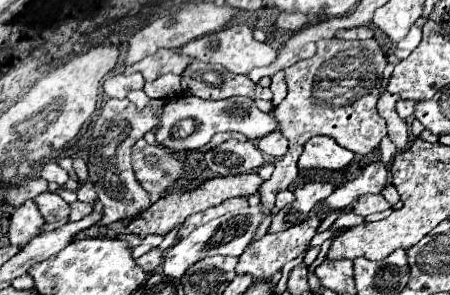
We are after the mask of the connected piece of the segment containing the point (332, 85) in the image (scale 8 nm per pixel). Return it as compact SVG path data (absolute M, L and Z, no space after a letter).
M320 40L316 56L310 60L300 60L294 66L286 68L286 98L274 108L274 118L280 124L280 132L288 138L288 152L276 162L276 170L270 180L260 186L260 208L262 222L250 244L260 240L272 218L274 198L280 190L286 190L298 178L298 156L302 146L318 134L334 138L340 146L352 150L354 154L372 152L380 140L386 136L386 122L376 110L380 98L380 80L386 68L386 56L380 44L370 40Z

